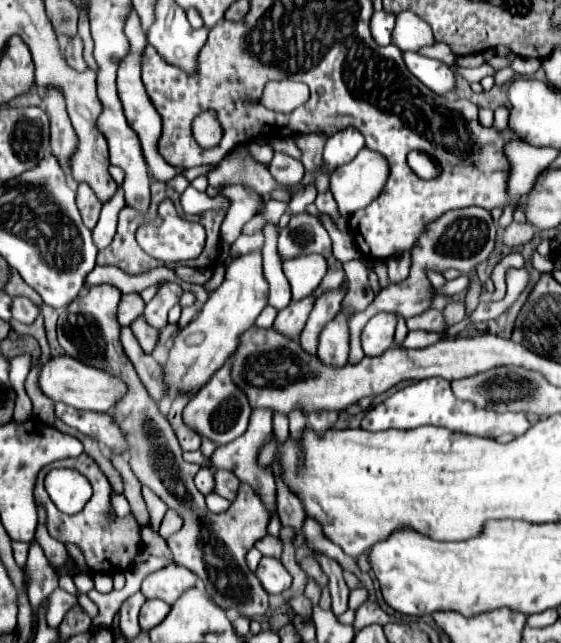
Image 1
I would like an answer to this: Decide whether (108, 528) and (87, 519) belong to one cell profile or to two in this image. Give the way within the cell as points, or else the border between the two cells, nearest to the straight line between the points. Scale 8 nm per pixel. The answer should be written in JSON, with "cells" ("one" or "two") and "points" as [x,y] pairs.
{"cells":"one","points":[[98,519]]}

